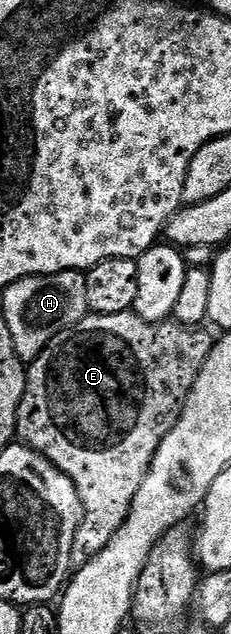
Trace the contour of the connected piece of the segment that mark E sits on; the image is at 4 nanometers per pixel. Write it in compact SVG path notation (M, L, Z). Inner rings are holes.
M129 310L119 314L91 313L84 320L80 320L80 324L60 332L60 336L53 338L48 344L48 348L44 348L44 352L40 352L37 360L29 363L26 371L24 396L20 400L18 409L16 438L19 443L31 446L36 452L43 454L55 468L64 472L64 476L68 476L68 480L72 480L72 484L76 484L76 492L82 501L82 522L78 526L74 541L72 562L75 567L83 566L88 560L92 560L92 556L100 553L108 544L108 540L112 540L112 536L116 536L120 524L124 524L124 520L132 508L132 500L136 496L136 492L140 492L140 486L144 484L144 480L148 476L150 465L160 448L162 438L168 436L168 432L172 432L172 428L178 423L178 417L182 415L182 409L192 392L192 386L196 384L196 378L200 376L200 368L204 368L215 341L215 335L210 335L206 328L187 328L181 322L173 320L145 322L139 314Z

